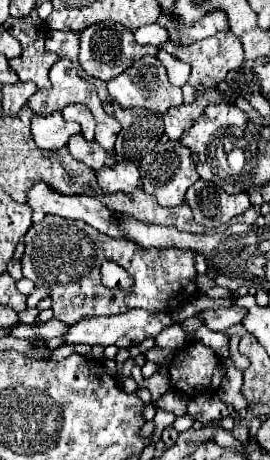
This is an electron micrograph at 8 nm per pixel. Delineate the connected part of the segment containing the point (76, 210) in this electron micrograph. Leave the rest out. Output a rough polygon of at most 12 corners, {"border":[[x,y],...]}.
{"border":[[44,182],[28,192],[32,210],[82,220],[124,238],[116,218],[92,196],[66,196]]}

